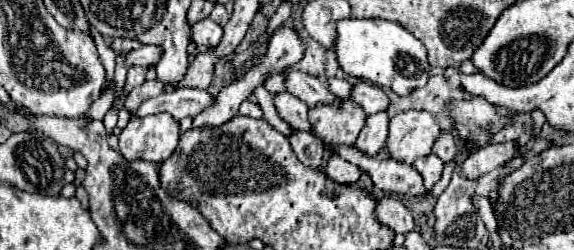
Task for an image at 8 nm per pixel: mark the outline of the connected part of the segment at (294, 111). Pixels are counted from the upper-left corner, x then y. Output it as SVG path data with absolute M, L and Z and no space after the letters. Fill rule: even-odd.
M280 92L274 94L274 106L276 112L282 120L286 120L294 130L308 130L306 128L306 104L302 100L298 100L296 96L292 96L290 92Z

